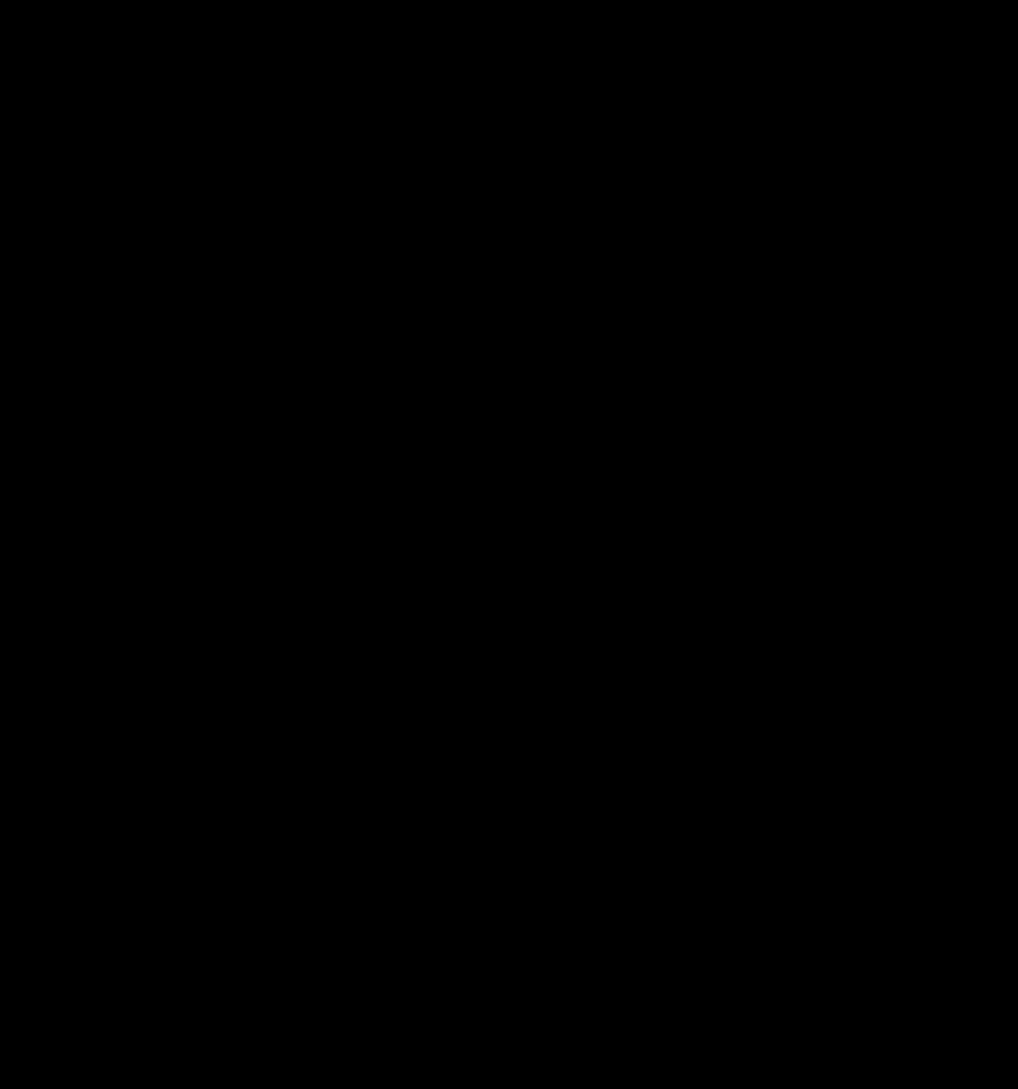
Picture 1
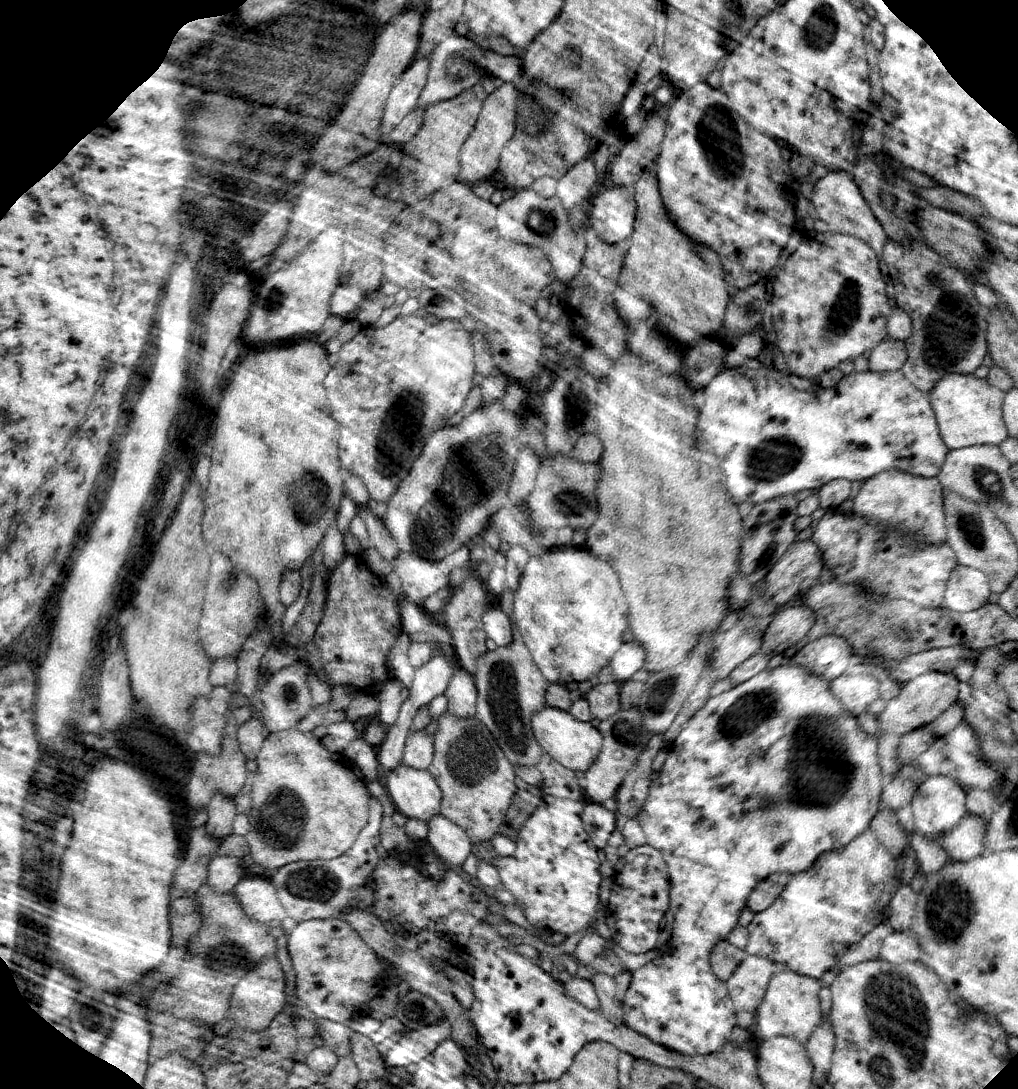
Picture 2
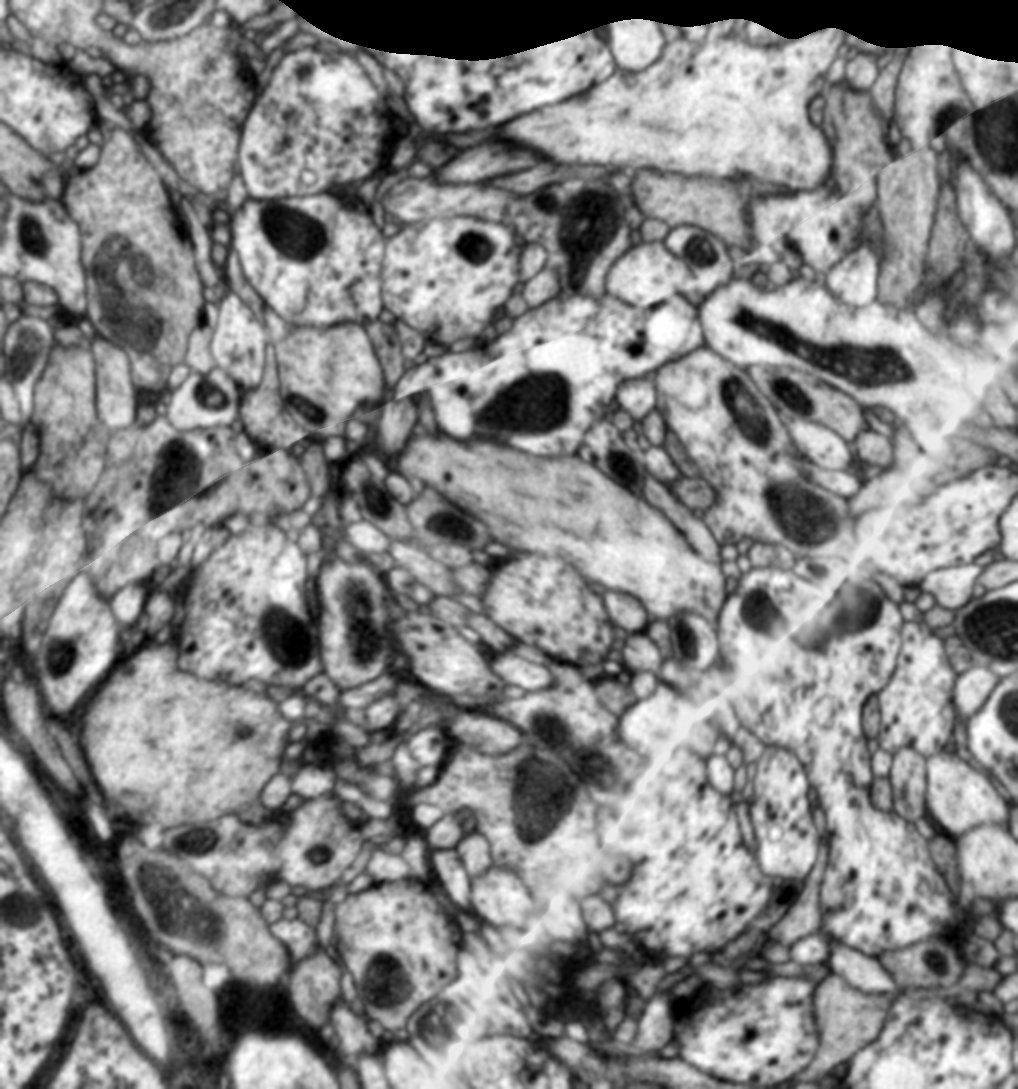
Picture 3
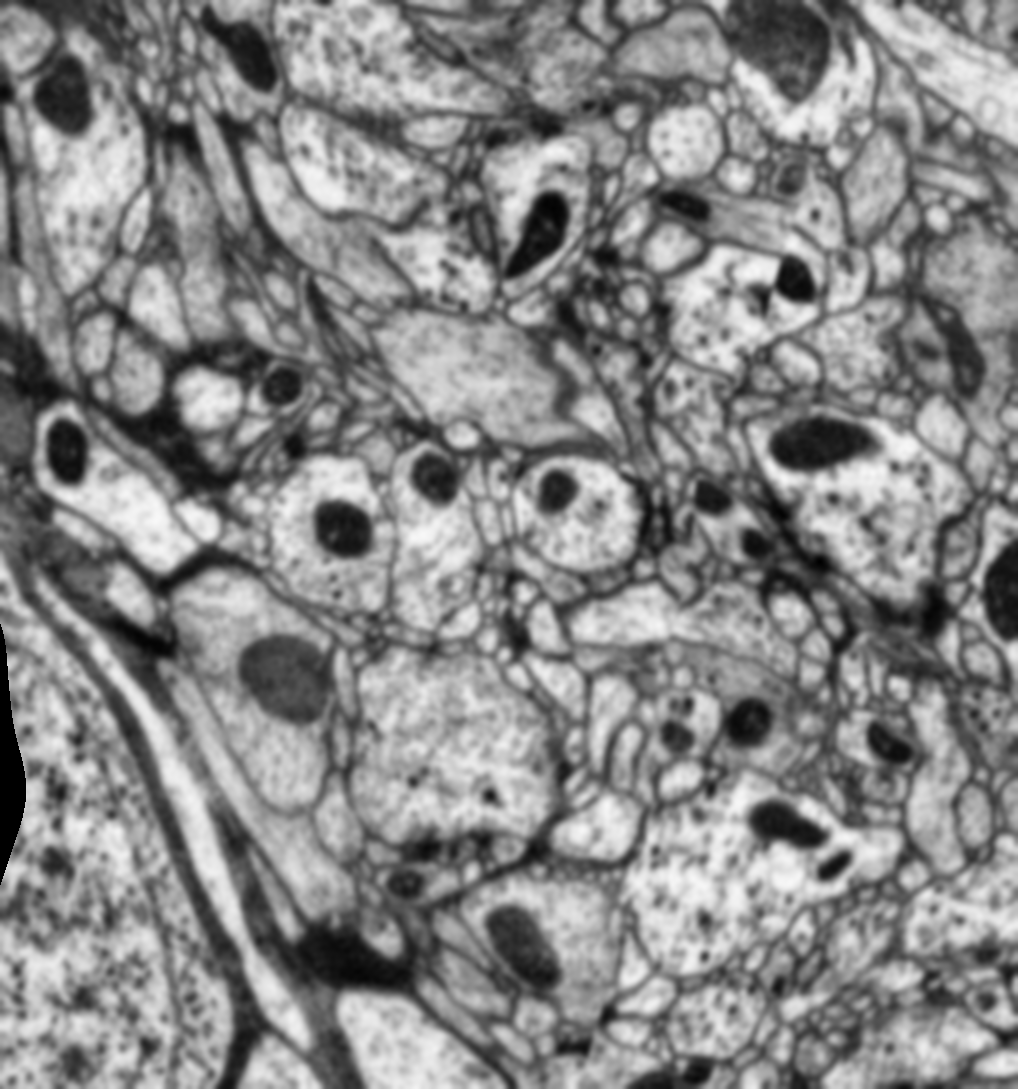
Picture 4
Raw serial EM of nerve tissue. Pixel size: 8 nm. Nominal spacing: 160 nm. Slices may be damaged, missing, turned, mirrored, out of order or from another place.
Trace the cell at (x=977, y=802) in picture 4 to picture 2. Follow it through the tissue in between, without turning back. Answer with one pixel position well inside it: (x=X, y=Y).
(x=594, y=1078)

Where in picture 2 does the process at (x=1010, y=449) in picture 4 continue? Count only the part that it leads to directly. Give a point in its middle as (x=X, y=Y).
(x=966, y=840)

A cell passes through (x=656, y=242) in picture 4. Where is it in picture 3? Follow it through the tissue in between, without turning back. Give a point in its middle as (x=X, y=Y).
(x=741, y=447)

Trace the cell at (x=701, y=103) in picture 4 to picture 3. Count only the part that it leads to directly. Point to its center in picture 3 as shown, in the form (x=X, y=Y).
(x=646, y=276)

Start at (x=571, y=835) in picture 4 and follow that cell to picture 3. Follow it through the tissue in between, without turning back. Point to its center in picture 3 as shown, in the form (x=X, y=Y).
(x=500, y=900)

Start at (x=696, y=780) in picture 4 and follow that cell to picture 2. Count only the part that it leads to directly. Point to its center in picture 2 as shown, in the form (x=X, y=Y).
(x=449, y=842)

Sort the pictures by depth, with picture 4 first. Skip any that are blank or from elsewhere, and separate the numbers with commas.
4, 2, 3

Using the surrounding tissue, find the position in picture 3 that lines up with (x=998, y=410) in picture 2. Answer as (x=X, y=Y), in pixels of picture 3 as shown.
(x=670, y=250)

